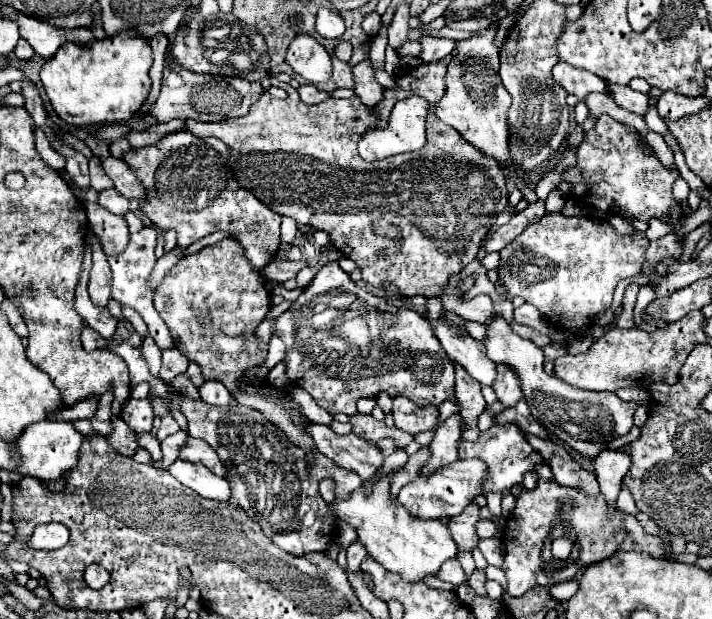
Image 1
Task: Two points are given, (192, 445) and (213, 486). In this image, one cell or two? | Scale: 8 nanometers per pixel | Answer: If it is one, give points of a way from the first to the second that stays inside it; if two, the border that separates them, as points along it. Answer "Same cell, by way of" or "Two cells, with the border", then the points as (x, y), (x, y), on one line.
Two cells, with the border (180, 459), (185, 460), (186, 462), (203, 465), (203, 467), (210, 469), (214, 474), (217, 474), (221, 477), (226, 477)

